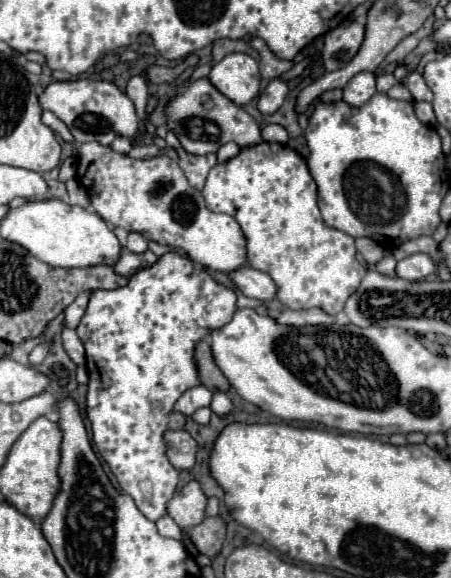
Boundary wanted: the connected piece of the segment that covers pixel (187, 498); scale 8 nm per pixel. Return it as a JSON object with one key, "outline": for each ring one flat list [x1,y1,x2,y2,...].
{"outline":[[189,481,167,501,167,515,173,517,181,529,191,529,205,519,205,505,207,497,203,495,199,483]]}

